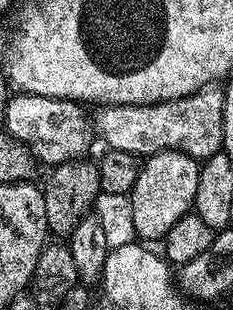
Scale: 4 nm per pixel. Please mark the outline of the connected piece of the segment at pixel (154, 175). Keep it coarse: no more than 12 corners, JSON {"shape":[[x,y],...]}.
{"shape":[[162,150],[129,193],[136,239],[192,213],[200,159]]}

